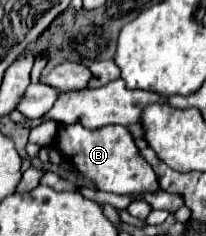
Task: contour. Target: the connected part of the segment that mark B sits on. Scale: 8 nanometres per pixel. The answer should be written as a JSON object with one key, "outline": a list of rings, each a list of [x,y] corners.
{"outline":[[[73,123],[73,125],[61,125],[55,137],[55,149],[69,161],[73,163],[73,167],[85,177],[91,179],[93,183],[97,183],[99,191],[109,191],[109,193],[117,193],[117,195],[131,195],[133,201],[129,203],[129,213],[137,219],[147,219],[147,215],[151,213],[151,205],[145,199],[137,199],[139,195],[147,195],[147,193],[157,193],[159,181],[157,175],[153,171],[153,167],[141,157],[133,135],[129,133],[127,127],[123,125],[113,125],[113,127],[101,127],[101,133],[93,133],[87,131],[81,123]]]}

